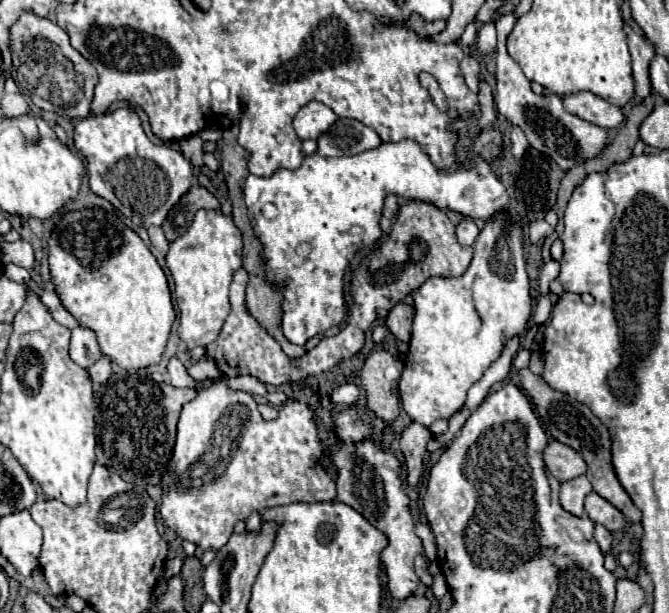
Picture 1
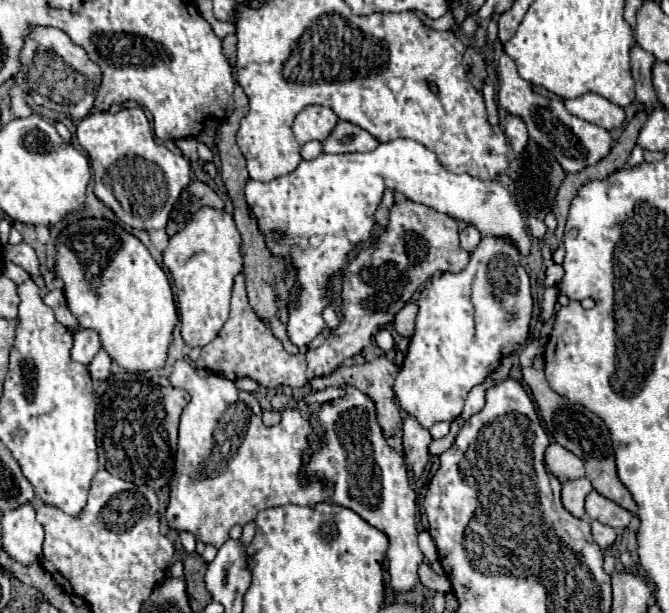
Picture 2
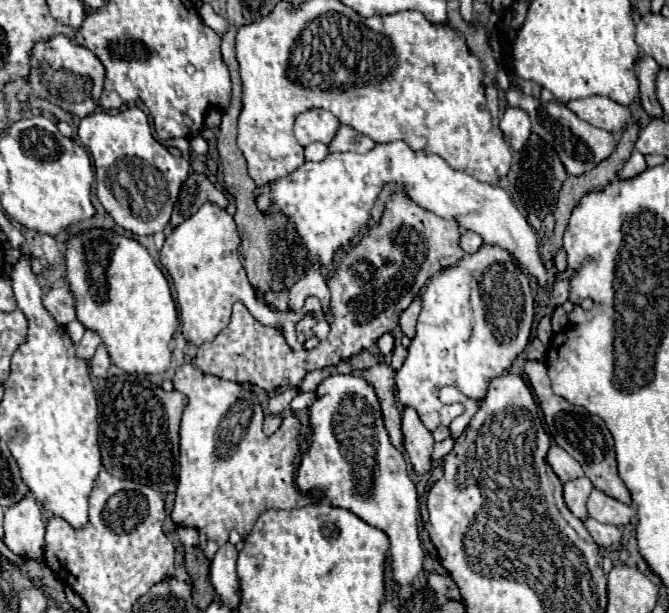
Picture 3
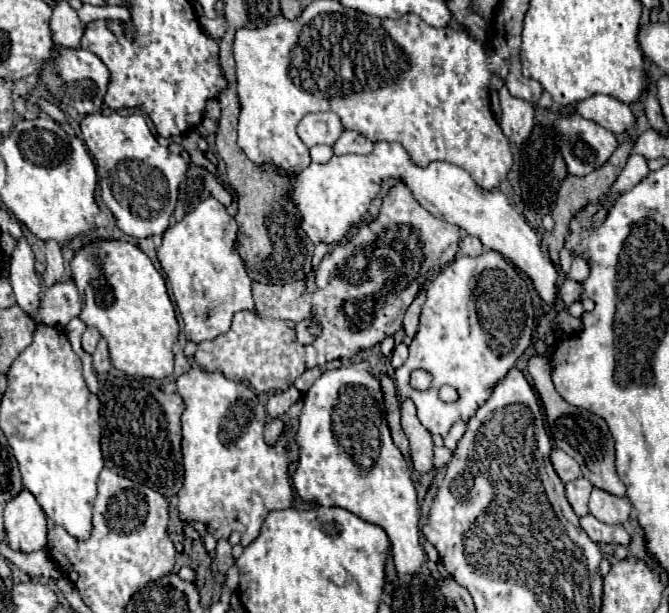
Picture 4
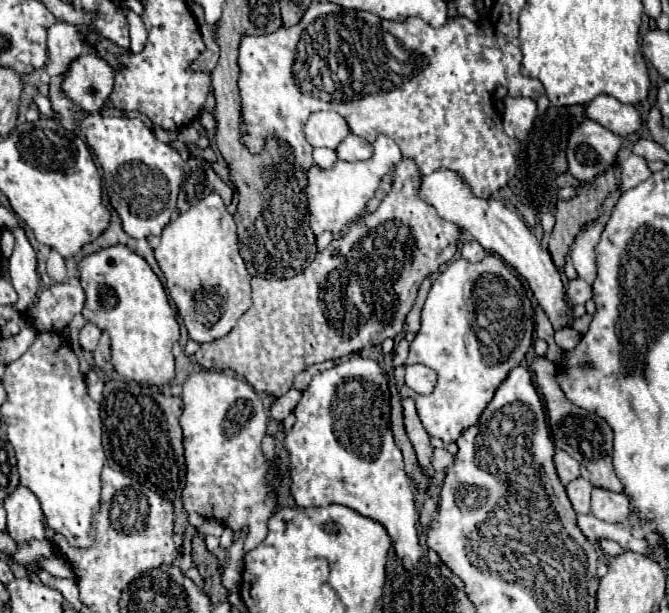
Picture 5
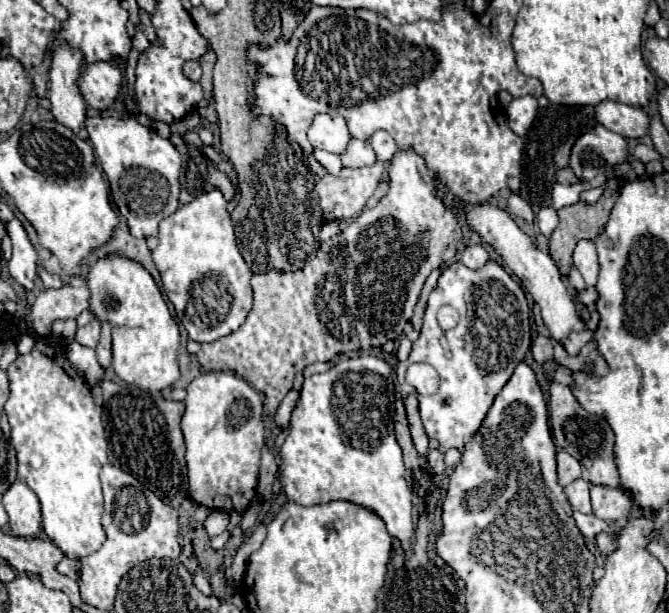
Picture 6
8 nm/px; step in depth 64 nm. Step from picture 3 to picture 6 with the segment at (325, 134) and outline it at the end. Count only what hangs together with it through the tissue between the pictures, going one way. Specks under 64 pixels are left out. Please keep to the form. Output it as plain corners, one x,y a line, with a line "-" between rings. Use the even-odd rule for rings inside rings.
316,114
308,128
308,140
314,148
342,154
348,144
346,120
338,114

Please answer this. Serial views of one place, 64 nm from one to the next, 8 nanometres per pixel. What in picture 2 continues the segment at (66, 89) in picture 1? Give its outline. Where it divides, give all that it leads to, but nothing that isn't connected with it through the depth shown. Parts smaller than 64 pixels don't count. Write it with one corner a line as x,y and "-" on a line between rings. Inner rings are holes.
32,26
30,34
24,38
24,46
20,48
18,58
22,62
22,68
16,74
16,84
26,94
30,94
38,106
64,112
74,120
82,120
90,114
102,72
98,64
88,60
86,52
80,46
72,44
72,40
60,28

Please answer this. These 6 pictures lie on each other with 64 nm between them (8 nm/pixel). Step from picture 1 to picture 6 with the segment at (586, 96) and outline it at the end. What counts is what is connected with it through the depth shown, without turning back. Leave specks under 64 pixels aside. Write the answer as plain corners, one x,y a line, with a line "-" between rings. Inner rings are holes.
604,100
594,106
594,116
602,126
624,138
642,138
648,132
648,116
636,106

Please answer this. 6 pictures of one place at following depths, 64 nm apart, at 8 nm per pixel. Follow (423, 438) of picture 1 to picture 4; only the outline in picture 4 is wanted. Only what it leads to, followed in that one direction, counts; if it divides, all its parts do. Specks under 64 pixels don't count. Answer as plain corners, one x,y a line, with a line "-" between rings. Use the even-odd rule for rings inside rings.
412,400
402,402
402,430
410,440
410,458
418,472
430,472
434,468
432,454
432,434
420,424
416,416
416,406

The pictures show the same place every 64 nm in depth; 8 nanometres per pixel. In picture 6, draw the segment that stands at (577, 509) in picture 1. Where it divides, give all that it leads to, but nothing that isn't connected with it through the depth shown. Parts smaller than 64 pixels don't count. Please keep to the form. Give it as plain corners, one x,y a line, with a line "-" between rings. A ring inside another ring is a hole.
578,478
572,484
568,484
564,488
570,504
574,510
582,512
582,514
592,514
592,506
590,506
590,482

